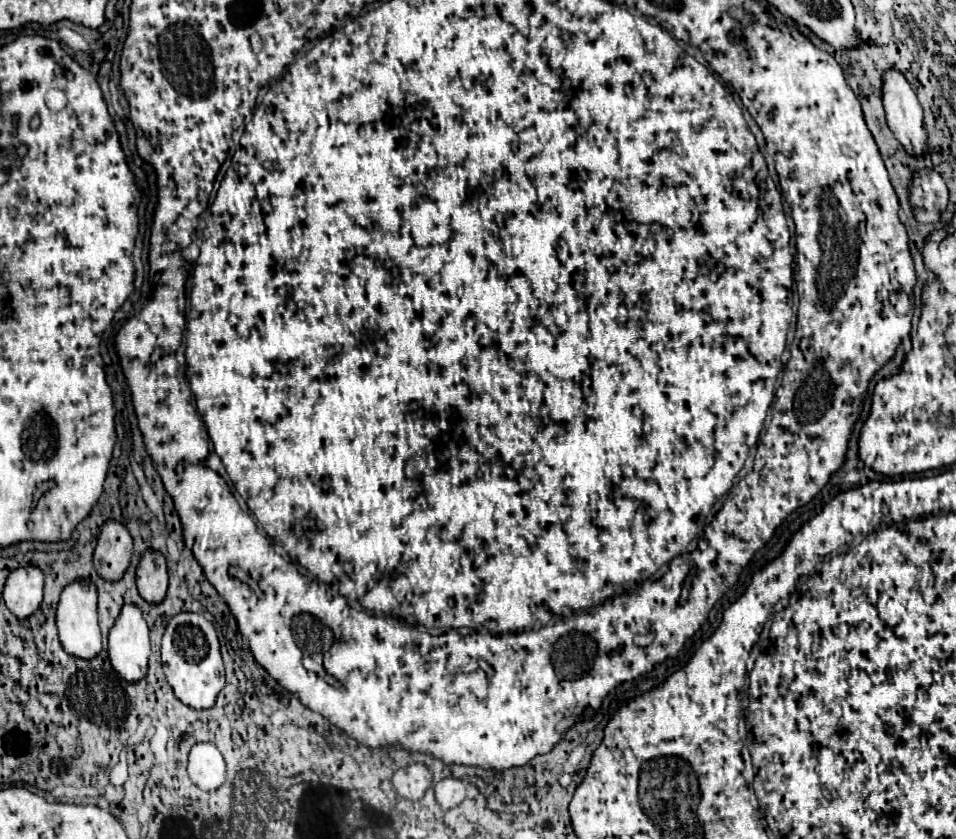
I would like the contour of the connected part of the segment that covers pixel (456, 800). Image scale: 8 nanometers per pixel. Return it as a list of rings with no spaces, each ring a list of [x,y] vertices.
[[[445,778],[435,784],[435,800],[443,810],[455,808],[465,798],[465,784],[455,778]]]

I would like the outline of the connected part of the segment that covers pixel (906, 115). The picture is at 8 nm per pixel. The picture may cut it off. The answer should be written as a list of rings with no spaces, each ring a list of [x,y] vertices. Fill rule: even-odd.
[[[887,70],[883,76],[883,106],[887,124],[901,146],[911,156],[925,156],[927,132],[923,124],[923,108],[905,76],[897,70]]]

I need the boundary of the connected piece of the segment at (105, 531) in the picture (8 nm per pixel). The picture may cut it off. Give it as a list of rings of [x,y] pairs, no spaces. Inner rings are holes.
[[[115,520],[105,522],[93,556],[97,574],[109,582],[121,580],[131,562],[131,554],[133,554],[133,540],[129,530]]]

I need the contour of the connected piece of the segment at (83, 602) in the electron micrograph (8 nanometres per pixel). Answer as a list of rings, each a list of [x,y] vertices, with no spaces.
[[[71,582],[59,600],[57,606],[57,628],[63,650],[71,656],[93,660],[101,652],[101,630],[97,622],[97,590],[93,582]]]

